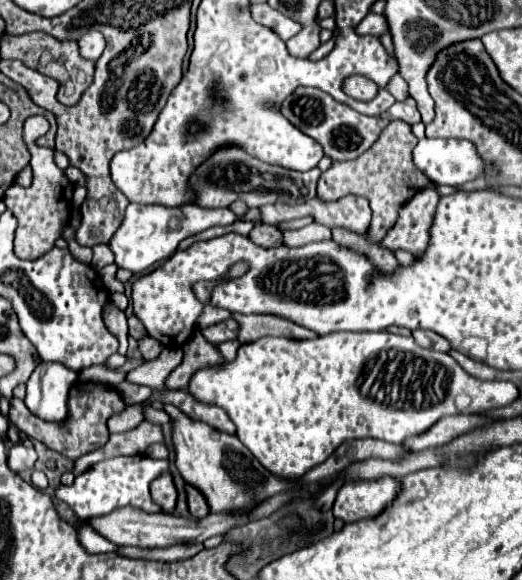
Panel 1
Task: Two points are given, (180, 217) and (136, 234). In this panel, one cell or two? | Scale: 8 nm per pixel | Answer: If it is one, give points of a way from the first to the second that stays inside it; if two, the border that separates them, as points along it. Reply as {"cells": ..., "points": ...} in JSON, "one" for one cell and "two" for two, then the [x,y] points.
{"cells":"one","points":[[165,214],[145,222]]}

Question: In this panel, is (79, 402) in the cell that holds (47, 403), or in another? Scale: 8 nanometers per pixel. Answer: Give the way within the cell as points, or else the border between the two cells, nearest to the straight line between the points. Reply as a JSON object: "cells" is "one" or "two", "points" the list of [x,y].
{"cells":"two","points":[[23,399],[26,408],[34,416],[38,416],[39,419],[51,423],[65,423],[69,419],[69,393],[71,387],[79,380]]}

